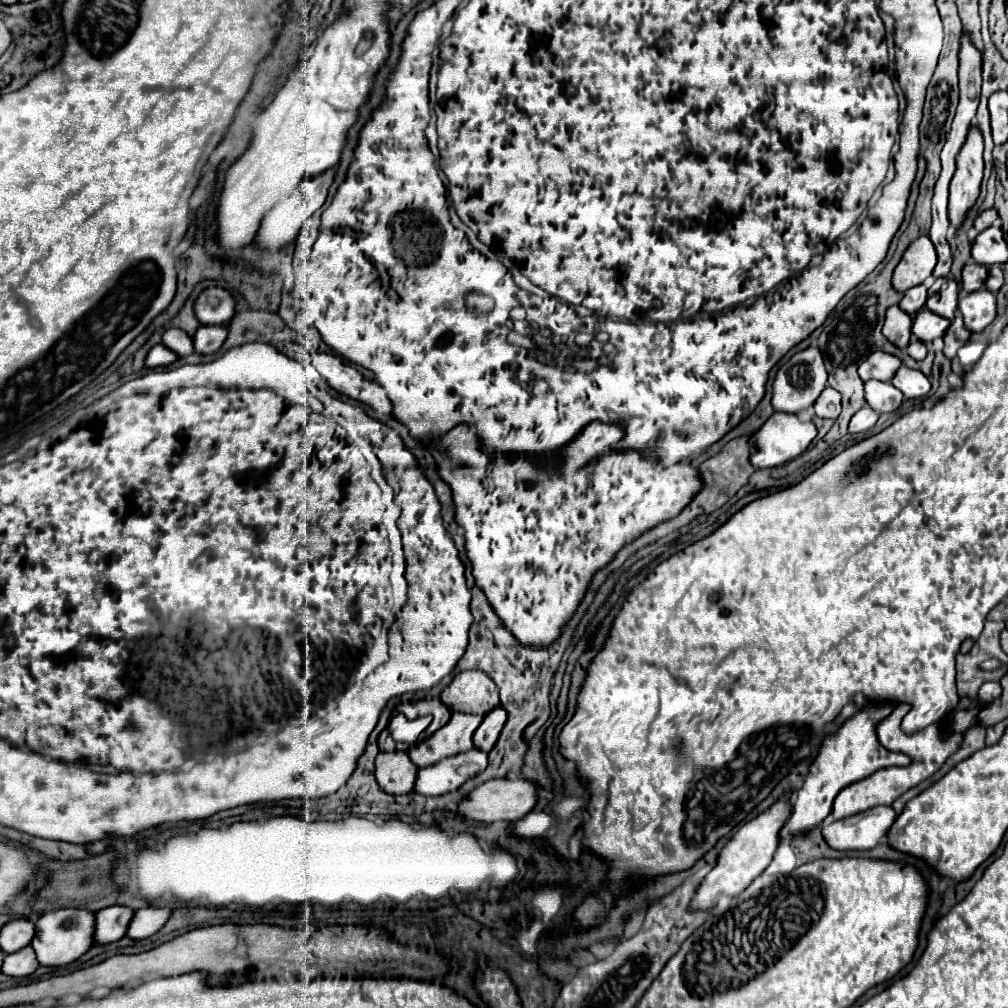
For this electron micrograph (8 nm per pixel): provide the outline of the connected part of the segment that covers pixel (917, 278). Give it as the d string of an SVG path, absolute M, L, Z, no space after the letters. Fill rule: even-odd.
M920 236L906 248L902 260L894 268L892 276L894 290L906 292L908 288L920 286L932 274L934 266L936 266L934 244L928 236Z

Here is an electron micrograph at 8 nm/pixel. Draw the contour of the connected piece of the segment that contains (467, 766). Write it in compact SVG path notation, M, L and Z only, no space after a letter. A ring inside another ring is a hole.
M474 748L452 758L440 760L428 768L420 768L414 788L422 796L442 796L458 790L466 780L484 772L486 766L488 754Z

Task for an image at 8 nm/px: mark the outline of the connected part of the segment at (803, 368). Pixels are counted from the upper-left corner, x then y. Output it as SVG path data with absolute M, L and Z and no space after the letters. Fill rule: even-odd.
M810 344L808 348L792 354L792 358L778 368L778 374L774 378L774 396L772 396L772 406L776 412L802 412L814 404L814 400L820 396L828 380L828 372L824 368L822 354L816 344Z

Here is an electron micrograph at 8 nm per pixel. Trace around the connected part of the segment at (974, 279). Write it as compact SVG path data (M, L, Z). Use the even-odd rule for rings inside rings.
M968 262L962 268L962 290L964 292L976 292L984 286L986 278L988 278L986 266L980 266L976 262Z

